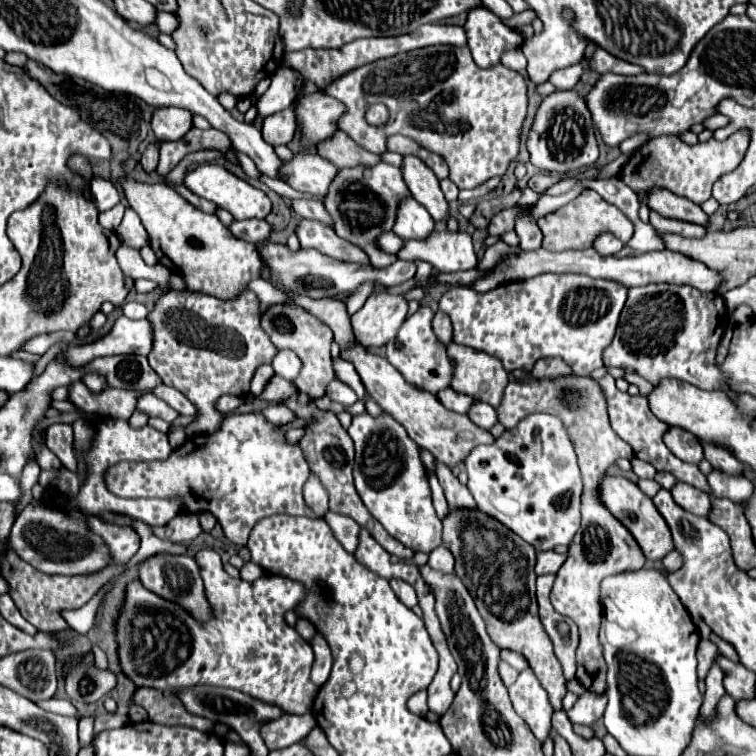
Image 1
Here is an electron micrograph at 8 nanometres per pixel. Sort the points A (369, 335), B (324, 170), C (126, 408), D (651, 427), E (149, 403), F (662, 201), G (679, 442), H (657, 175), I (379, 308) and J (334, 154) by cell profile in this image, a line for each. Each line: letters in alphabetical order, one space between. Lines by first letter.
A I
B
C
D
E
F
G
H
J

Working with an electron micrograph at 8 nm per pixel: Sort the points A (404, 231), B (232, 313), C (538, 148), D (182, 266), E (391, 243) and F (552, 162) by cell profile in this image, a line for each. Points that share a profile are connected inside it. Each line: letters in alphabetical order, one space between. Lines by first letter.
A
B
C F
D
E

